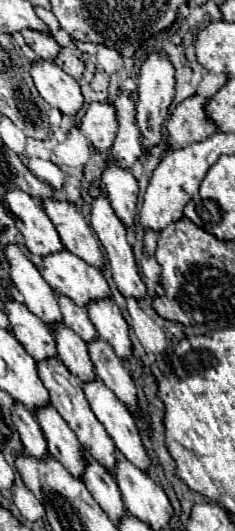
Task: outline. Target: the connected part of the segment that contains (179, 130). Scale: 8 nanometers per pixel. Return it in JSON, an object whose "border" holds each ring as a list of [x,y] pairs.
{"border":[[[195,94],[179,102],[179,106],[173,110],[173,114],[167,120],[171,148],[183,148],[185,144],[205,140],[213,132],[217,132],[215,122],[211,122],[211,118],[207,118],[205,114],[205,106],[209,100],[211,96],[205,98]]]}

